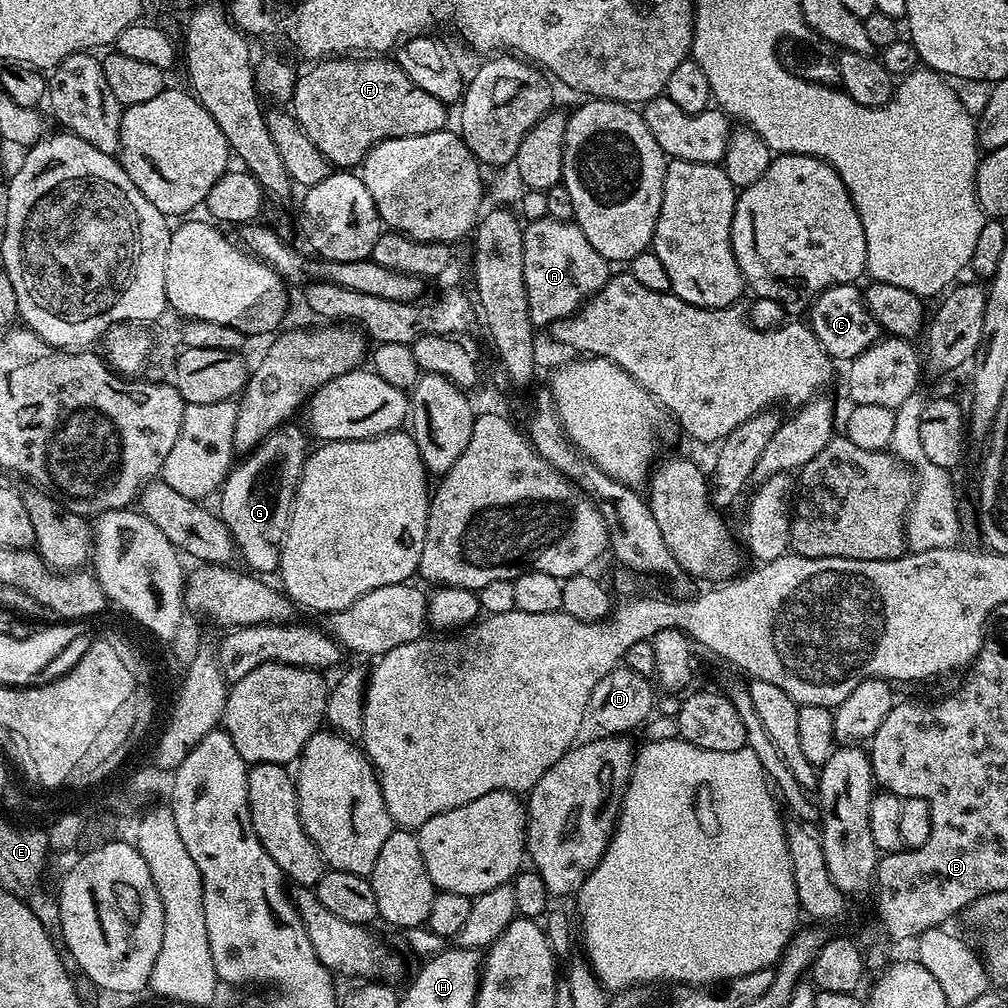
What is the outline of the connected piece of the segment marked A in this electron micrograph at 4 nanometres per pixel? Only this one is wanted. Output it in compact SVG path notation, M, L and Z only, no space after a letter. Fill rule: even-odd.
M543 216L537 220L527 221L524 229L524 277L526 278L526 294L528 295L528 305L530 306L530 318L533 325L537 329L547 329L555 322L555 320L566 320L569 316L573 316L581 304L588 299L589 296L593 296L602 285L604 285L610 275L609 261L602 258L602 254L598 254L598 250L594 250L594 246L590 246L590 242L586 242L586 234L582 234L580 227L576 225L572 220L560 221L556 220L552 216Z

